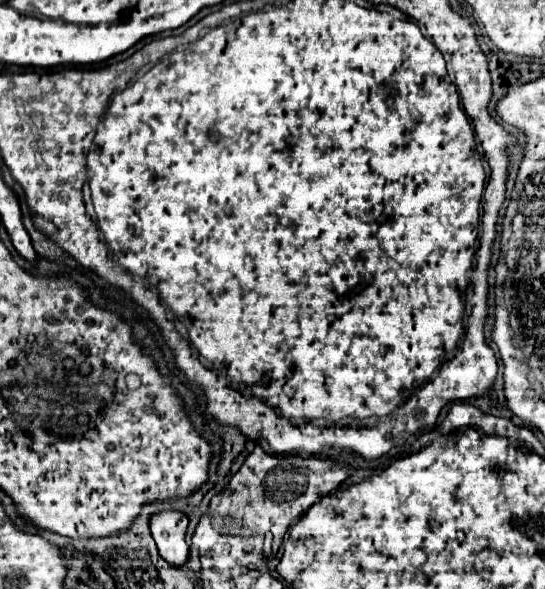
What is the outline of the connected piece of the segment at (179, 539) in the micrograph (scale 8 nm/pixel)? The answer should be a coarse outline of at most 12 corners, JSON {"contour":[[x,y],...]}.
{"contour":[[176,510],[150,516],[152,538],[172,566],[188,560],[188,516]]}

